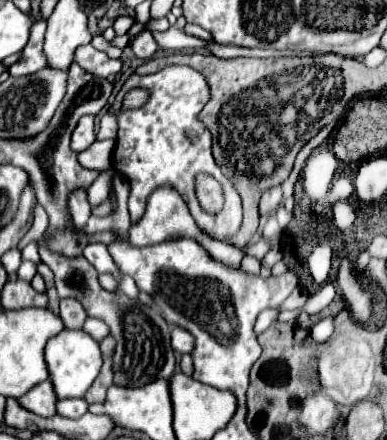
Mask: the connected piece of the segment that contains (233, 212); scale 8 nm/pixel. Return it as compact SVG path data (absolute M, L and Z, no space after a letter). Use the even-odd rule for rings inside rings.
M167 65L165 69L151 75L131 75L119 89L115 103L109 107L109 111L117 117L117 125L119 125L113 167L117 169L117 173L123 173L131 185L129 215L133 223L141 219L147 197L157 187L171 185L181 193L199 229L211 235L213 239L219 239L219 241L227 239L241 229L241 221L243 221L241 197L213 159L211 133L201 121L197 121L197 115L209 103L209 97L211 93L205 77L187 65ZM129 85L143 85L145 89L151 91L151 97L141 109L119 111L119 105L123 101L123 95L129 91ZM197 173L209 173L221 183L225 193L225 207L221 213L209 215L201 209L193 191Z

